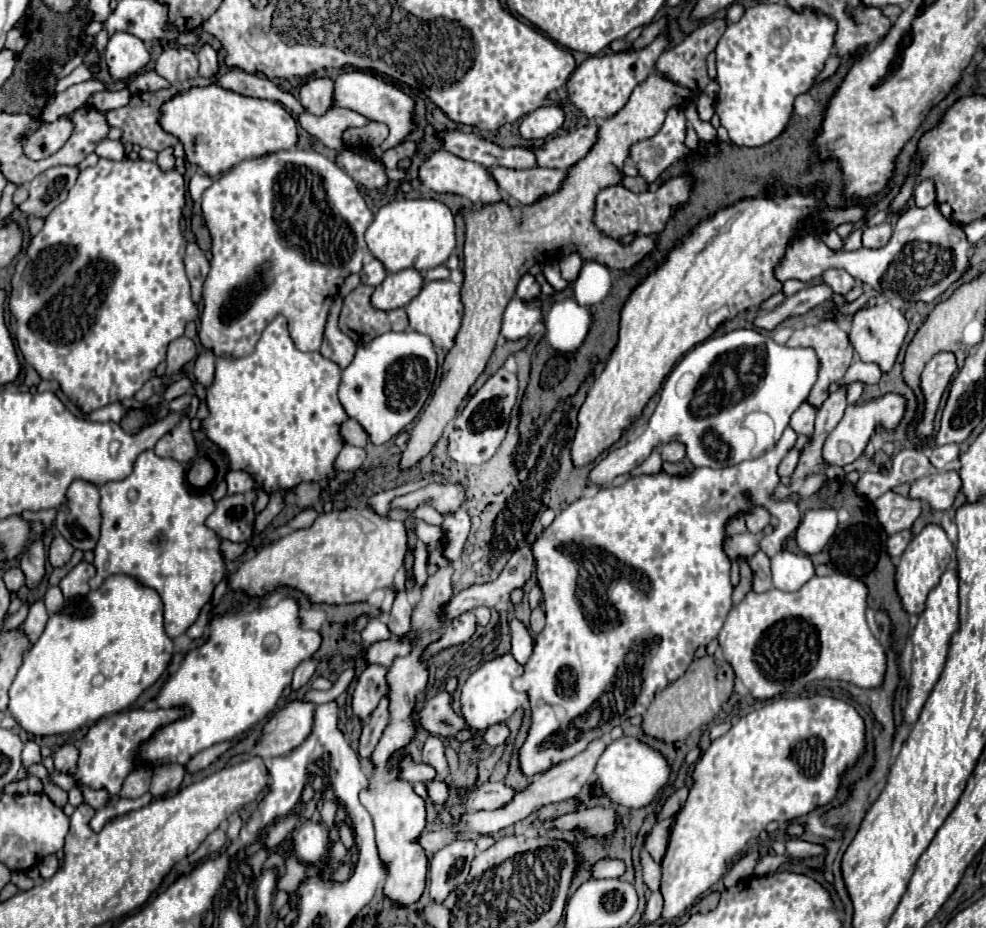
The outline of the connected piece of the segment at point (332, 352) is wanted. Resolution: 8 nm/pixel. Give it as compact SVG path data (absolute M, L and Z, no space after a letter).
M336 297L332 307L330 307L330 313L328 313L328 319L326 319L326 329L324 329L324 341L322 341L322 347L320 347L320 353L338 363L340 369L348 367L348 363L352 361L352 355L356 353L356 343L352 343L352 339L348 339L348 335L344 335L340 329L338 329L338 313L340 313L340 307L342 307L342 297Z

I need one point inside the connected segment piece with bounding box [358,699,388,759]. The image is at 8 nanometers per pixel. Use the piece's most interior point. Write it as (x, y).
(371, 732)

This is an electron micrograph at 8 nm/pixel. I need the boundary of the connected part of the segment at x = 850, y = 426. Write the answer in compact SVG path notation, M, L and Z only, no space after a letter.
M884 393L880 397L866 399L862 403L850 403L846 407L846 413L840 419L840 423L826 435L826 441L822 447L824 463L826 465L838 465L838 467L846 467L846 465L854 463L864 453L874 431L880 427L886 431L894 431L898 427L898 423L902 421L904 411L906 411L906 397L902 397L898 393Z

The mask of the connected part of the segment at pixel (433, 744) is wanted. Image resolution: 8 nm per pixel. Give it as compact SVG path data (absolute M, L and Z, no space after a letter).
M430 735L424 743L424 749L422 749L422 761L432 765L438 773L442 773L444 769L448 769L448 763L446 763L446 757L444 757L444 745L440 741L440 737L436 735Z

